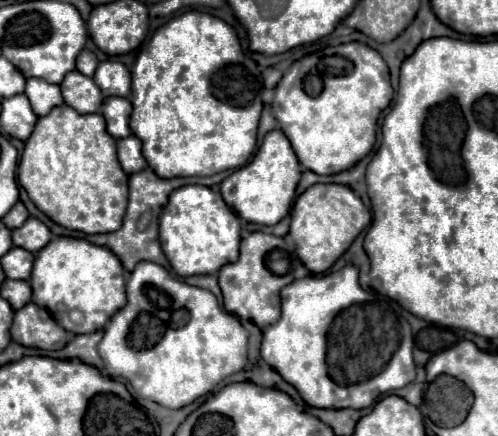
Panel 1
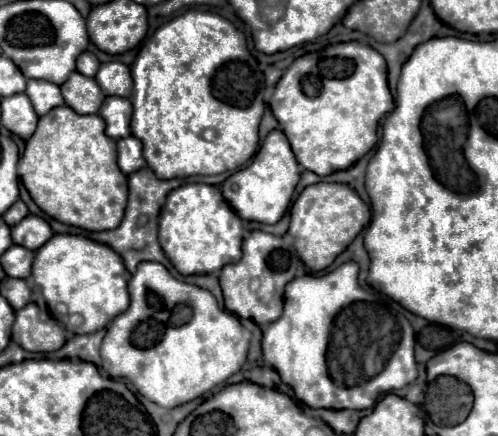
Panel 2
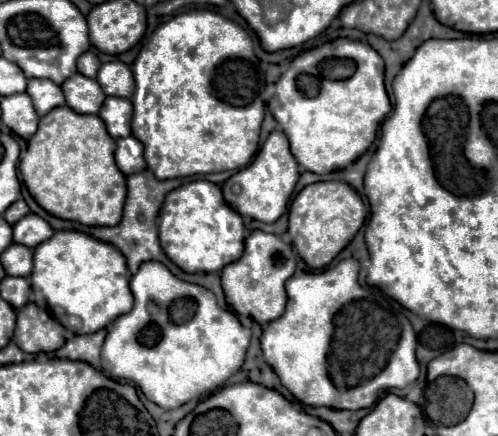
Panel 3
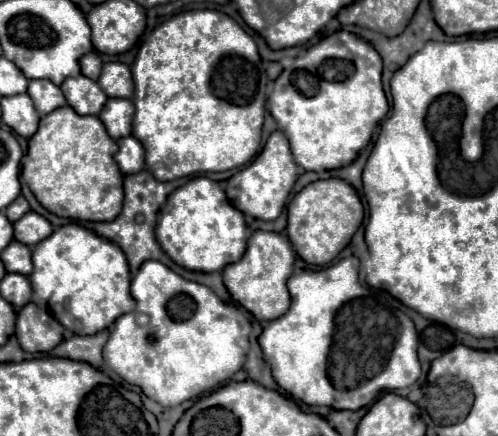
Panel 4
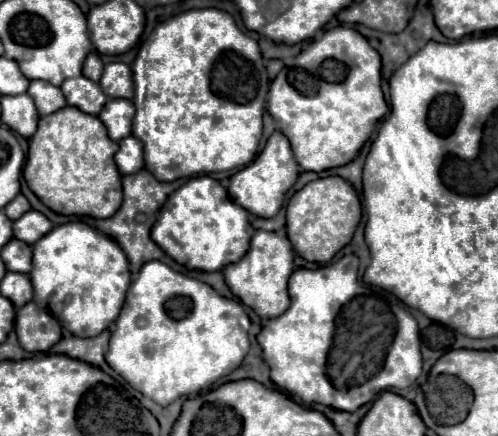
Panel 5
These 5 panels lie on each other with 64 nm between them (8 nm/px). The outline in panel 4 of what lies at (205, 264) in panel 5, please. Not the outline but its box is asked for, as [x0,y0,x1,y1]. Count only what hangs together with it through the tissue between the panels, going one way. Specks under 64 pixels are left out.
[156,176,246,272]

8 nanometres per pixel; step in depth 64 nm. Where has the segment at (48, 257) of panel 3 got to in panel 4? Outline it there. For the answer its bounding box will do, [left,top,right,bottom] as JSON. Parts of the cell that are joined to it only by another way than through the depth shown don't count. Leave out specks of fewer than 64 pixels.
[30,224,136,334]

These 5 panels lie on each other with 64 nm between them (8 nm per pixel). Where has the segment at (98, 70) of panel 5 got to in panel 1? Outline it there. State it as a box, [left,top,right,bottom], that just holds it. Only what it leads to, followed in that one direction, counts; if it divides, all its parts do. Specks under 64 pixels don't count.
[76,50,98,76]

